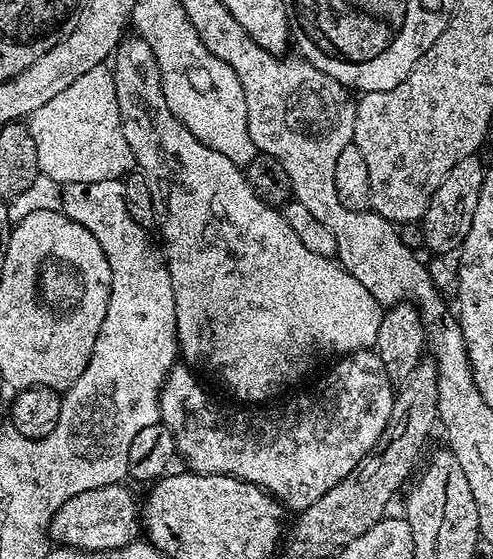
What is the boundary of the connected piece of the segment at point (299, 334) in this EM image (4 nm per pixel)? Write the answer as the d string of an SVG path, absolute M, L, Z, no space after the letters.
M136 43L136 45L116 44L113 52L114 61L111 78L115 84L115 98L117 99L121 131L125 135L125 143L129 143L131 148L134 164L137 169L139 165L138 172L142 174L143 181L149 187L151 210L155 213L157 230L159 229L160 235L163 236L164 250L162 249L162 252L165 254L169 293L173 298L173 337L174 340L175 337L179 340L179 349L183 352L184 357L182 360L196 370L208 369L209 372L216 373L225 384L232 385L233 388L240 389L243 393L252 393L253 396L259 397L262 393L269 392L274 385L287 385L294 377L301 376L306 371L307 364L318 353L327 353L330 349L336 349L339 353L345 352L346 349L370 350L377 339L377 327L384 315L380 302L375 301L373 295L369 295L369 291L365 291L365 287L361 287L361 283L357 283L357 279L353 279L353 275L349 275L343 270L342 265L321 255L313 255L313 251L305 251L301 239L297 239L297 235L293 235L293 231L289 231L282 212L278 208L266 205L264 201L253 195L240 166L233 164L225 155L213 151L198 141L167 110L167 104L163 98L163 88L159 82L159 68L150 47L142 43Z

